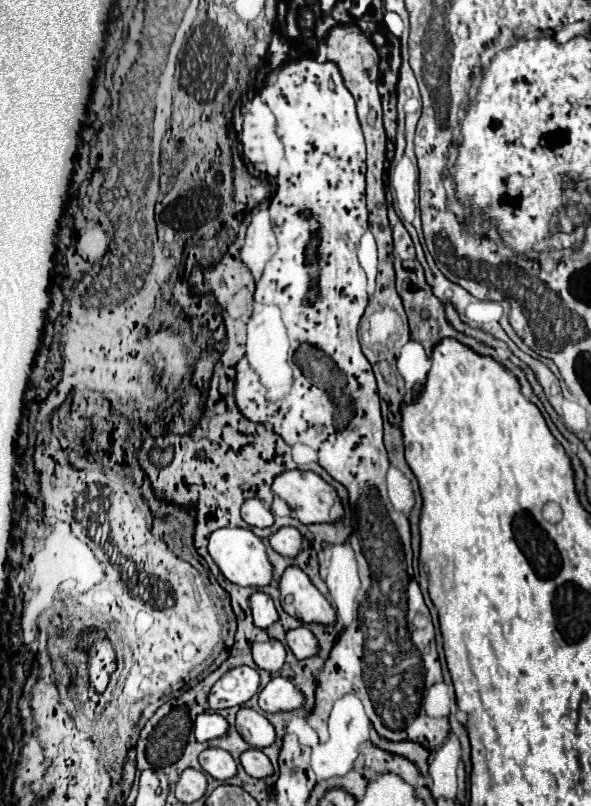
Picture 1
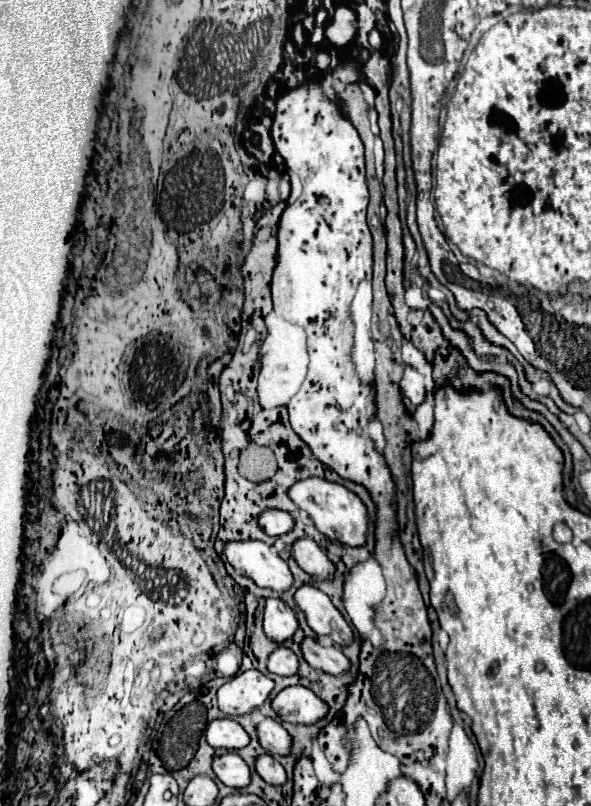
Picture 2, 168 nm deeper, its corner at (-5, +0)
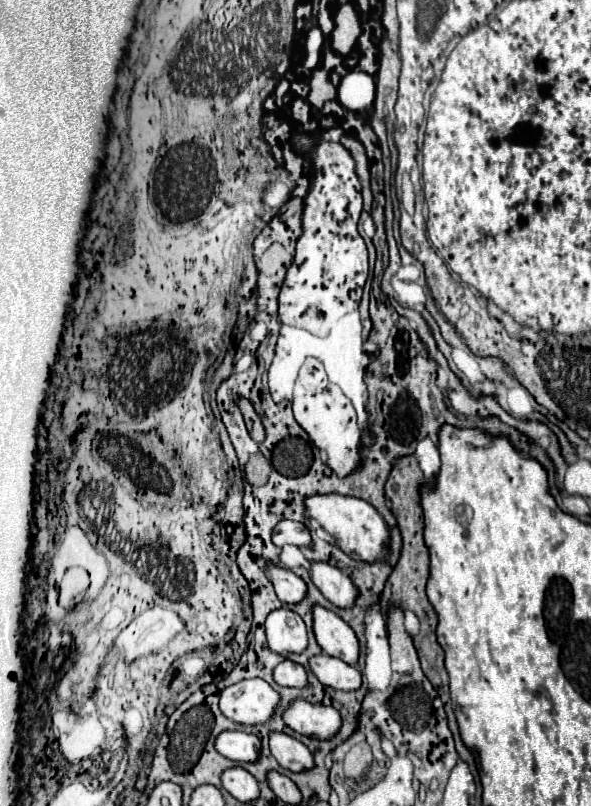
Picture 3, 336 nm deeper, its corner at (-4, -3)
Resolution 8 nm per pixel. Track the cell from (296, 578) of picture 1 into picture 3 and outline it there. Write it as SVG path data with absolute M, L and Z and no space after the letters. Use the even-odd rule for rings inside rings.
M313 605L313 631L319 647L337 659L343 659L351 665L357 663L359 657L359 641L353 629L333 611Z

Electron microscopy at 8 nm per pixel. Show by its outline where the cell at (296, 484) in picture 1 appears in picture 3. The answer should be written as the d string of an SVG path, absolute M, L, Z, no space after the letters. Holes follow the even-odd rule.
M327 493L327 495L305 497L305 507L309 511L309 517L313 517L335 539L335 545L343 553L347 553L351 559L373 563L373 561L387 557L387 553L389 553L389 549L387 549L389 531L385 527L383 517L367 501L351 497L351 495Z

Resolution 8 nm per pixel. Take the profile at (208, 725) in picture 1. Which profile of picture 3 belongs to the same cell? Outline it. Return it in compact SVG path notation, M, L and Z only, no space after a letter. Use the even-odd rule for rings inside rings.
M223 731L215 739L215 749L233 761L241 763L253 763L259 757L261 741L257 735L245 733L245 731Z

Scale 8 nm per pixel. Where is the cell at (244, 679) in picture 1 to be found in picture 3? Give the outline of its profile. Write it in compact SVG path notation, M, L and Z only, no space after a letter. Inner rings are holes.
M243 679L221 691L219 707L225 717L241 725L257 725L271 719L279 693L263 679Z

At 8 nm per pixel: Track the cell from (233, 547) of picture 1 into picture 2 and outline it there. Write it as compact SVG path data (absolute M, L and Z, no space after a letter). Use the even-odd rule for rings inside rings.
M260 540L228 542L226 556L236 570L242 570L258 586L272 588L274 592L286 592L294 582L288 564Z

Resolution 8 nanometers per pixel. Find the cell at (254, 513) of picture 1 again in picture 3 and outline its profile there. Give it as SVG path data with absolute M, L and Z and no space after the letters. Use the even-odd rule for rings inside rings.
M283 519L283 521L277 523L277 527L273 529L271 539L277 547L283 547L283 545L297 545L297 547L311 545L309 529L303 523L289 521L289 519Z

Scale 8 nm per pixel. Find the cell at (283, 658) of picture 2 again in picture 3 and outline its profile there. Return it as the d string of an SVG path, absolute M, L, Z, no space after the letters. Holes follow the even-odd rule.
M283 659L275 667L273 679L277 681L277 685L283 685L283 687L305 687L307 685L305 669L299 663L293 663L291 659Z

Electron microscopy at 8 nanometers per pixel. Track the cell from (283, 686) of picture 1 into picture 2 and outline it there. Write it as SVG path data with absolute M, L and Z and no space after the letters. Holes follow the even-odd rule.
M304 686L284 688L274 698L272 708L280 716L280 720L290 724L316 724L328 714L328 704Z

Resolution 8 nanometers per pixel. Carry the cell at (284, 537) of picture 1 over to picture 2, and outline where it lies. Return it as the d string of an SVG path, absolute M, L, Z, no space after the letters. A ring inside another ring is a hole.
M312 538L296 540L292 546L292 554L294 554L298 566L304 572L308 572L310 576L316 576L320 580L332 580L334 578L334 570L336 570L334 564L326 556L326 552L322 552L318 548L318 544Z

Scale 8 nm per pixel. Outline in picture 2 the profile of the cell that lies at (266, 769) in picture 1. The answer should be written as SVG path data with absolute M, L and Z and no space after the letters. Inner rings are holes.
M264 754L256 760L256 772L262 776L262 780L266 780L268 784L274 784L274 786L282 786L286 782L286 772L284 772L282 764L270 754Z

